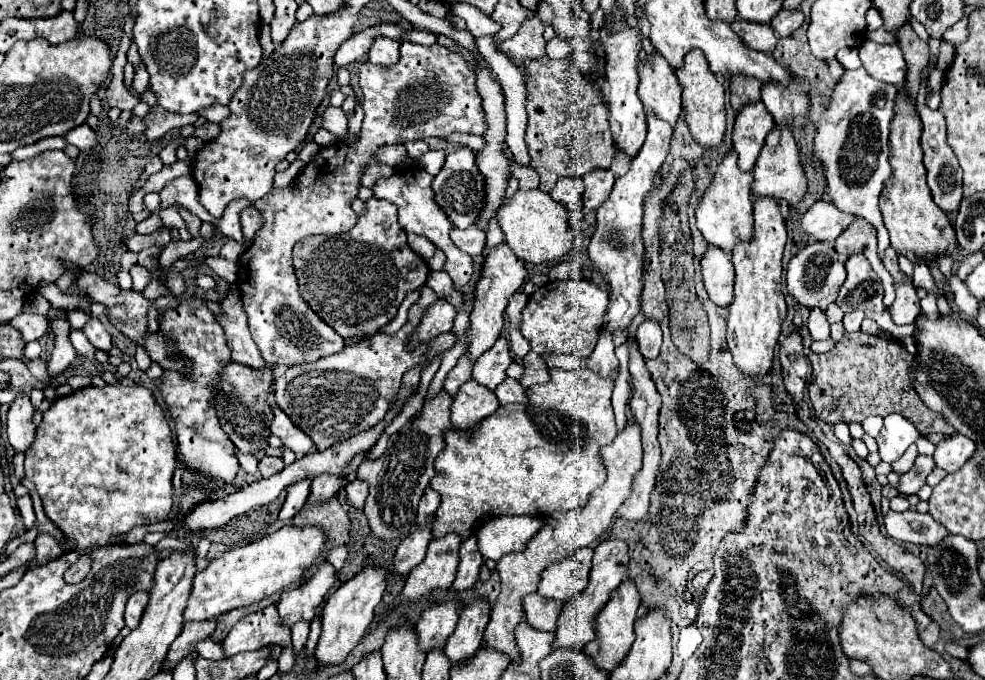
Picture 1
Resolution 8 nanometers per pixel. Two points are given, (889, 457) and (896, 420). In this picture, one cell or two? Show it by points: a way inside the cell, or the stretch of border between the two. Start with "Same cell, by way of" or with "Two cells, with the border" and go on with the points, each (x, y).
Same cell, by way of (893, 439)

